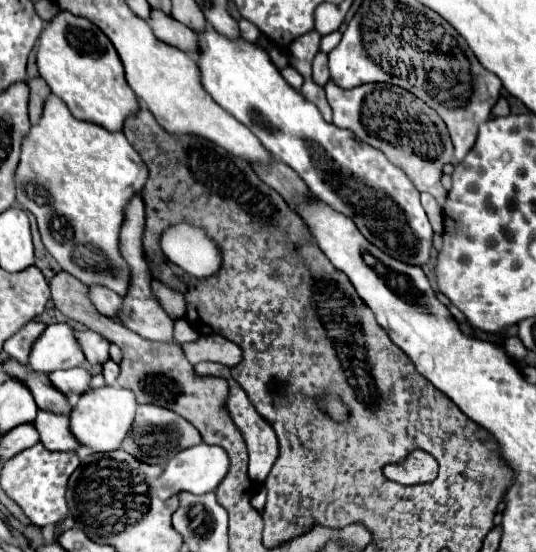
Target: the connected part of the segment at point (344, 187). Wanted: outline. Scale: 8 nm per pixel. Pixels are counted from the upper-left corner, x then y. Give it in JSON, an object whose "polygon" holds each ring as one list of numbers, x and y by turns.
{"polygon":[[210,26,198,40,198,66,206,92,254,132,274,158,296,170,322,202,352,218,364,238,388,256,412,266,430,260,432,226,420,204,420,192,382,150,356,140,346,128,324,122,318,108,286,84,266,50,246,40,230,42]]}

